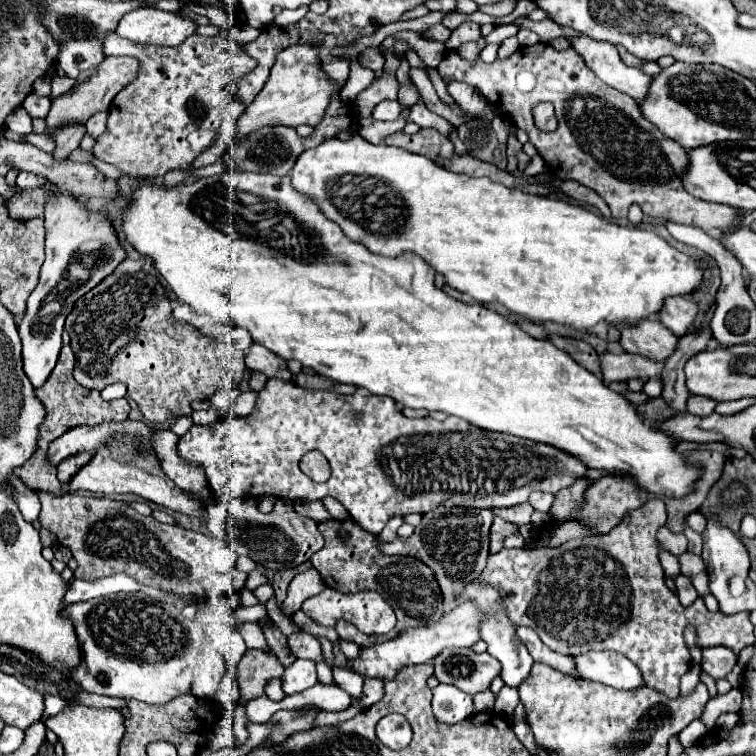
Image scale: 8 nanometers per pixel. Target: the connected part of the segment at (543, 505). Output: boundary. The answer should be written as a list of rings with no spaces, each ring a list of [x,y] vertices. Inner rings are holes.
[[[533,491],[531,497],[529,497],[529,503],[537,509],[537,511],[549,511],[551,505],[553,505],[553,495],[551,493],[543,493],[543,491]]]

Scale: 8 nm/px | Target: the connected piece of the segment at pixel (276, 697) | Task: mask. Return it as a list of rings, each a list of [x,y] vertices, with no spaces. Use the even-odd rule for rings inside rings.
[[[269,681],[267,687],[265,687],[265,695],[271,699],[271,701],[281,701],[285,697],[283,689],[281,689],[281,681]]]

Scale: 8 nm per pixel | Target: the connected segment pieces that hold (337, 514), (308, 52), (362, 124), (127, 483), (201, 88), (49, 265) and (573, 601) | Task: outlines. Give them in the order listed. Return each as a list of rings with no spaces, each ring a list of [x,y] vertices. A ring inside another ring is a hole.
[[[325,497],[325,499],[323,499],[323,505],[325,505],[325,509],[331,513],[333,519],[345,519],[345,517],[349,517],[349,513],[343,509],[343,505],[341,505],[339,501],[335,501],[333,497]]]
[[[301,43],[301,45],[291,45],[287,47],[285,51],[281,51],[277,55],[277,61],[271,69],[271,77],[269,81],[265,83],[265,87],[259,91],[259,95],[255,97],[255,101],[243,111],[243,115],[239,117],[237,121],[237,135],[235,135],[235,141],[233,141],[233,149],[235,145],[241,145],[245,141],[247,135],[251,135],[253,131],[261,129],[261,127],[275,127],[275,125],[287,125],[287,127],[297,127],[297,125],[311,125],[311,127],[317,127],[325,115],[325,109],[327,105],[331,103],[333,95],[337,95],[341,91],[341,87],[337,83],[333,83],[333,79],[323,71],[321,67],[321,61],[319,61],[319,43]]]
[[[403,111],[399,121],[393,123],[383,123],[383,121],[369,121],[369,119],[359,119],[359,133],[371,141],[371,143],[381,143],[387,135],[401,131],[407,123],[407,111]]]
[[[117,437],[115,441],[111,441],[109,445],[105,445],[73,479],[69,485],[65,485],[67,491],[75,491],[75,489],[87,489],[87,491],[97,491],[97,493],[105,493],[105,495],[113,495],[113,493],[133,493],[139,495],[143,499],[149,499],[157,505],[163,505],[167,509],[173,511],[181,511],[187,515],[195,515],[195,517],[203,517],[205,515],[205,505],[203,501],[193,495],[187,493],[183,489],[179,489],[163,471],[161,465],[155,461],[155,457],[143,455],[139,453],[135,443],[127,443],[127,441],[135,441],[135,439],[125,439],[125,437]]]
[[[107,33],[103,39],[103,55],[111,53],[131,53],[141,61],[141,73],[137,79],[127,85],[123,91],[117,93],[109,107],[109,121],[107,133],[101,135],[93,147],[97,159],[115,165],[119,171],[131,177],[163,177],[171,169],[189,169],[191,161],[197,153],[191,149],[187,137],[195,129],[211,129],[219,131],[223,121],[223,109],[235,95],[235,85],[239,77],[247,75],[249,69],[255,67],[255,61],[243,51],[241,45],[235,45],[229,39],[217,37],[201,37],[191,35],[177,47],[153,47],[153,45],[139,45],[127,39],[121,39],[117,33]]]
[[[57,187],[57,197],[47,201],[45,207],[45,263],[41,267],[39,285],[27,299],[27,311],[19,323],[19,337],[23,343],[23,369],[33,387],[41,387],[49,373],[53,371],[59,349],[61,349],[61,333],[67,315],[71,313],[75,301],[91,291],[103,277],[111,275],[115,267],[125,259],[125,251],[121,249],[115,231],[111,229],[107,217],[95,211],[85,211],[81,201],[75,201],[67,193],[61,193]],[[79,263],[87,269],[89,277],[85,281],[77,281],[69,277],[69,267]]]
[[[649,499],[643,507],[631,511],[611,533],[607,535],[589,535],[583,539],[573,539],[563,543],[557,549],[501,549],[495,555],[489,555],[487,567],[481,573],[479,581],[483,585],[495,585],[503,593],[503,605],[507,617],[515,625],[525,625],[535,629],[543,643],[563,655],[575,655],[585,651],[617,651],[627,655],[643,673],[647,687],[675,699],[679,695],[679,679],[691,667],[691,651],[685,643],[685,627],[695,627],[697,645],[705,647],[729,647],[739,653],[745,645],[755,643],[753,623],[749,621],[747,611],[743,613],[711,613],[703,599],[697,597],[689,607],[679,603],[675,591],[665,585],[665,573],[657,559],[655,549],[655,521],[667,517],[665,503],[661,499]]]

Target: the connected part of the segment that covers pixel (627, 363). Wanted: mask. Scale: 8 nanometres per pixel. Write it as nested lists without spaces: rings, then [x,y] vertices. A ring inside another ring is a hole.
[[[605,353],[601,355],[601,369],[607,383],[627,379],[651,379],[659,377],[665,361],[651,361],[649,357],[635,353]]]

